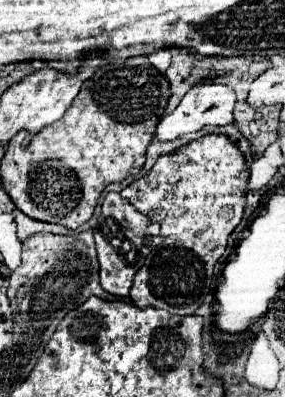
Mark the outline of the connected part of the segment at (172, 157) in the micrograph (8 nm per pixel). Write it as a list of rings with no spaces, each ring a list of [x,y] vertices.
[[[205,134],[171,154],[161,154],[149,174],[121,190],[135,210],[161,226],[163,242],[137,270],[131,300],[135,306],[157,306],[187,316],[213,290],[213,266],[227,248],[227,238],[241,222],[247,204],[249,168],[245,154],[225,134]]]

